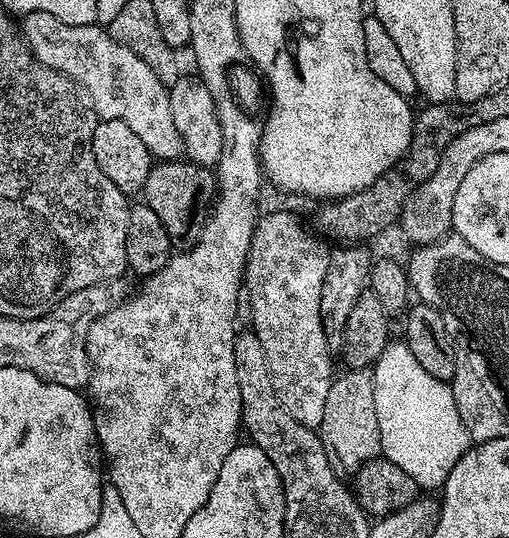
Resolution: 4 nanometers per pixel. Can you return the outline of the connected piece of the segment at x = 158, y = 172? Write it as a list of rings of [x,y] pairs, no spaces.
[[[181,159],[162,161],[154,164],[153,170],[147,175],[143,203],[151,207],[159,223],[167,227],[174,250],[184,251],[200,239],[200,230],[205,226],[205,218],[209,216],[216,192],[217,179],[212,168],[186,163]]]

